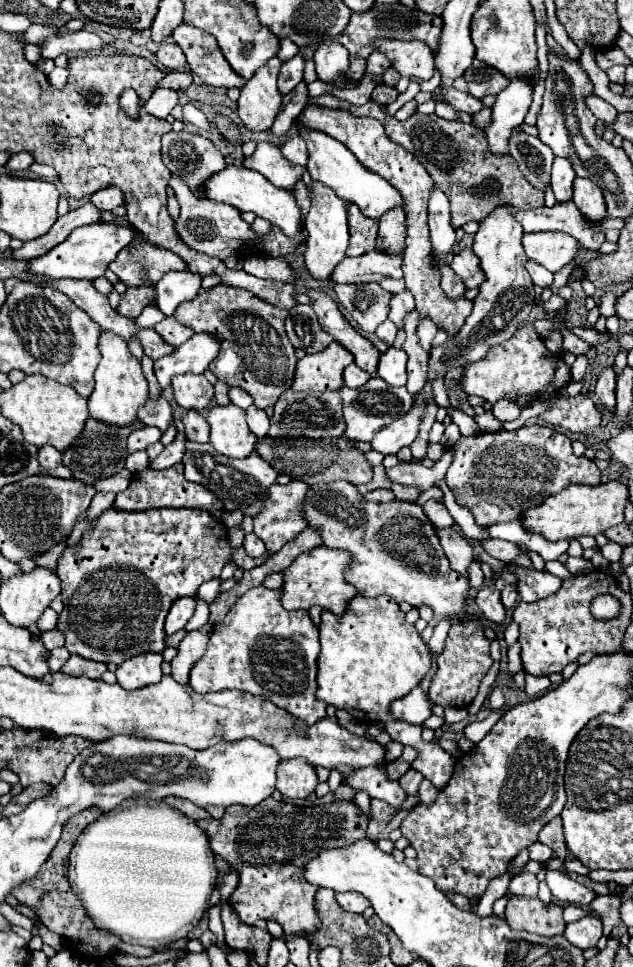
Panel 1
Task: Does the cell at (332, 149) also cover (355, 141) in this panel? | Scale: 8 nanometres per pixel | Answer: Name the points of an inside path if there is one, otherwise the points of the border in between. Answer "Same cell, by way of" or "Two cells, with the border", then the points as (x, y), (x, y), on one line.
Two cells, with the border (301, 125), (338, 139), (358, 157), (362, 165), (378, 174)

